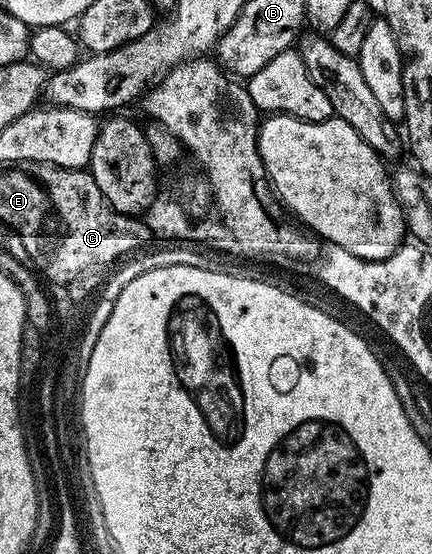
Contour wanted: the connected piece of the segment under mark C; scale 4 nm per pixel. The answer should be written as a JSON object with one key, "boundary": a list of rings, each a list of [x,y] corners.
{"boundary":[[[36,163],[33,164],[32,174],[46,188],[51,206],[62,211],[69,226],[69,238],[65,246],[62,246],[58,258],[49,264],[44,273],[45,278],[51,279],[51,284],[70,285],[74,278],[85,276],[93,267],[102,267],[105,263],[117,264],[123,257],[141,252],[149,244],[152,238],[149,225],[141,218],[114,210],[104,193],[100,193],[100,185],[96,185],[89,170]]]}

